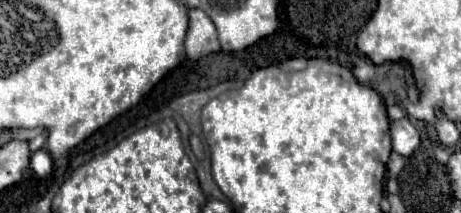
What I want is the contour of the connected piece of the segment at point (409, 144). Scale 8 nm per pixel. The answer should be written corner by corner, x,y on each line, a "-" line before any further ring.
401,118
391,124
391,140
393,152
401,154
403,158
409,158
419,148
419,134
407,118

